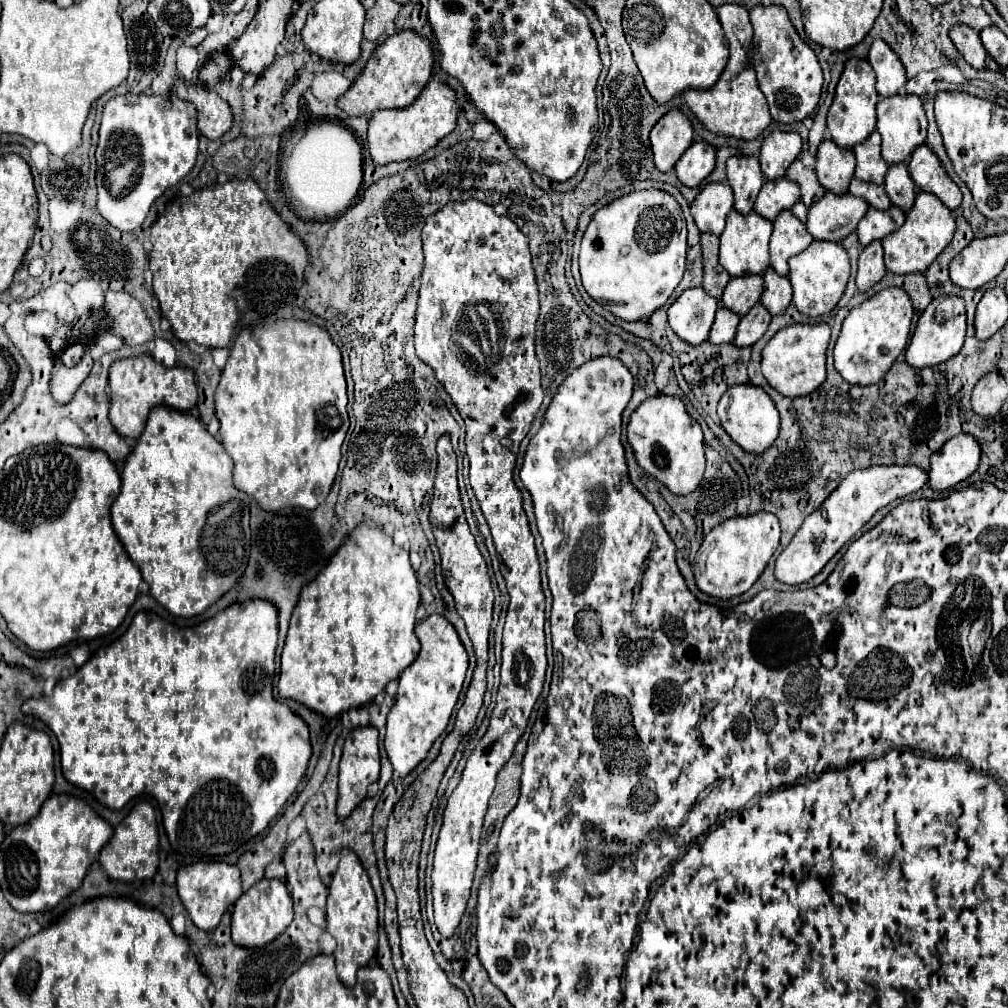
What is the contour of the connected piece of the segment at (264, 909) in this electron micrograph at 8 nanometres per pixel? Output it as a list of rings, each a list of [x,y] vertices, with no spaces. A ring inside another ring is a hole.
[[[261,878],[253,888],[249,888],[235,904],[233,904],[233,918],[231,918],[231,932],[233,942],[243,948],[259,948],[269,942],[273,942],[279,934],[285,932],[285,928],[293,920],[293,902],[285,888],[285,882],[281,880],[269,880]]]

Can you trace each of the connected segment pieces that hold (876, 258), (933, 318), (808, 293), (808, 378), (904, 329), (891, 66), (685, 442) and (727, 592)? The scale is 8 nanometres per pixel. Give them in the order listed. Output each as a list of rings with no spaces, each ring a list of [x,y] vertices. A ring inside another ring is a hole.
[[[871,242],[859,256],[859,270],[857,270],[857,288],[861,292],[875,286],[885,276],[883,264],[883,248],[881,242]]]
[[[961,296],[933,298],[917,322],[913,340],[905,354],[905,362],[911,364],[913,368],[929,368],[929,366],[943,364],[943,362],[951,360],[953,356],[957,356],[965,342],[965,320],[967,320],[965,302]]]
[[[811,242],[811,246],[789,260],[789,280],[793,286],[793,306],[807,316],[829,314],[845,292],[849,280],[849,256],[837,242]]]
[[[791,324],[781,328],[763,348],[761,370],[767,382],[783,396],[807,396],[825,382],[829,324]]]
[[[885,288],[863,304],[855,306],[841,328],[835,342],[835,368],[849,382],[857,386],[877,384],[901,356],[909,340],[909,328],[913,318],[911,298],[903,288]]]
[[[877,38],[871,44],[867,60],[871,62],[871,66],[875,70],[879,96],[883,96],[883,98],[895,96],[901,90],[901,86],[907,82],[905,66],[901,64],[899,56],[891,50],[891,46],[885,40]]]
[[[657,394],[645,400],[629,420],[627,440],[639,466],[649,476],[663,482],[673,494],[689,494],[701,484],[705,472],[703,430],[699,422],[689,416],[685,404],[679,398]]]
[[[757,512],[751,516],[733,516],[709,532],[695,556],[693,574],[701,592],[715,598],[733,598],[745,594],[767,568],[769,558],[779,546],[781,526],[777,516]]]

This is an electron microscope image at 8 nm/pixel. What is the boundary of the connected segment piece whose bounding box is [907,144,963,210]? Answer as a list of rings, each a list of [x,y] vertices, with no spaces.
[[[921,144],[913,156],[909,158],[909,174],[913,178],[913,182],[925,190],[935,194],[949,210],[959,208],[961,204],[961,190],[959,186],[947,176],[945,168],[941,166],[939,158],[935,156],[935,152],[931,148],[927,148],[925,144]]]

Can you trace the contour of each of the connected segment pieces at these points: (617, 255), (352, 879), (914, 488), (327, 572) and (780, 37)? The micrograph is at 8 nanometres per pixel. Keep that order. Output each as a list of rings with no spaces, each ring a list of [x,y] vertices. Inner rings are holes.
[[[663,190],[631,192],[599,208],[581,242],[579,272],[587,294],[627,322],[647,320],[679,286],[685,272],[687,230],[681,206]]]
[[[345,848],[341,852],[339,868],[333,874],[333,880],[329,884],[327,932],[337,942],[337,948],[333,954],[337,960],[337,976],[343,984],[353,986],[357,970],[367,966],[369,960],[375,956],[375,948],[377,948],[377,902],[375,902],[375,892],[371,888],[371,882],[369,882],[365,868],[357,860],[357,854],[349,848]]]
[[[873,466],[861,472],[851,472],[843,480],[843,484],[839,484],[839,488],[829,496],[829,500],[805,518],[789,546],[779,554],[775,562],[777,580],[789,586],[809,582],[843,548],[843,544],[849,542],[871,520],[877,510],[907,494],[919,492],[927,484],[929,474],[919,466]],[[819,538],[821,542],[817,544]]]
[[[367,522],[359,524],[315,580],[301,590],[281,654],[279,696],[293,698],[325,718],[333,718],[353,706],[371,704],[387,682],[399,678],[417,658],[421,644],[415,636],[415,610],[419,602],[419,582],[411,568],[409,552],[399,548],[381,528]]]
[[[755,6],[751,12],[751,24],[755,30],[755,70],[759,88],[767,98],[773,120],[781,124],[793,124],[805,120],[821,98],[823,72],[815,52],[799,38],[793,28],[787,10],[783,6]]]

